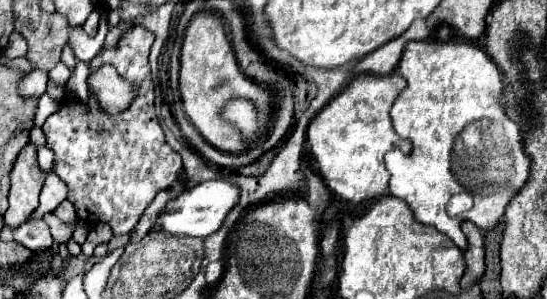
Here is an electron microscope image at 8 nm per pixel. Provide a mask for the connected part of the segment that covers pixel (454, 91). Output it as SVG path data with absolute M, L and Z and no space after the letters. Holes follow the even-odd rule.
M411 40L403 48L397 72L407 80L407 86L393 102L391 120L397 134L411 140L413 148L409 154L397 150L397 156L385 160L391 174L389 190L393 196L409 204L421 224L435 226L441 234L449 236L455 246L465 250L467 240L459 228L459 222L471 220L481 230L491 230L505 214L505 206L509 204L511 196L517 194L529 176L529 158L521 146L521 128L511 122L503 110L501 70L475 42ZM473 122L497 122L497 126L505 130L505 142L509 142L509 150L513 150L513 178L509 178L501 190L493 190L493 194L471 194L475 200L473 210L469 210L467 216L451 218L445 206L449 198L465 190L465 186L453 178L453 170L449 170L449 154L453 154L457 134L461 134L465 126L473 126Z

